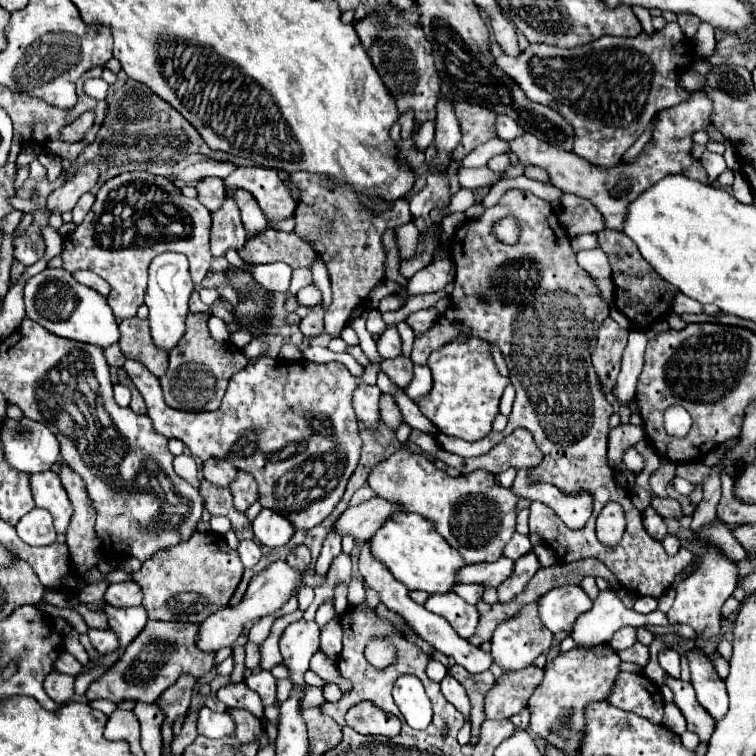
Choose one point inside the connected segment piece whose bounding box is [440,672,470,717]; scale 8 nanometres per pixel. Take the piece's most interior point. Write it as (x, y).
(453, 691)

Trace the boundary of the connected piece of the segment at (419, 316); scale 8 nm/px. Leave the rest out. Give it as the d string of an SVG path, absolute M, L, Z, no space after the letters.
M438 305L425 310L419 310L412 313L408 318L408 324L414 329L415 336L418 337L426 332L436 321L438 321L440 313Z

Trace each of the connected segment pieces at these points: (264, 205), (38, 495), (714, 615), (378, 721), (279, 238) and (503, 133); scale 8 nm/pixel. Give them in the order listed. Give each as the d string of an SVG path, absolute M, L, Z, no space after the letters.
M244 165L238 167L232 175L228 175L224 183L228 187L250 191L254 199L260 201L260 208L269 222L284 220L286 215L294 213L296 201L282 185L274 169Z
M52 471L34 473L30 475L30 489L32 489L36 507L48 509L50 515L54 517L56 533L66 533L66 527L72 515L72 505L60 483L60 477Z
M708 549L708 553L698 561L698 567L680 583L676 583L676 599L668 611L670 624L688 624L698 637L714 639L722 629L722 605L734 593L738 583L738 569L734 563L724 559L720 551Z
M360 701L346 713L346 725L350 725L363 735L384 735L392 738L401 731L401 721L398 717L382 711L374 703Z
M272 227L254 237L248 237L238 253L244 261L256 265L284 261L292 269L312 267L316 259L316 251L308 241L299 239L294 232L276 231Z
M498 115L494 127L496 127L496 135L500 139L504 139L504 141L510 141L510 139L514 139L514 137L524 133L524 129L514 119L510 119L508 115Z

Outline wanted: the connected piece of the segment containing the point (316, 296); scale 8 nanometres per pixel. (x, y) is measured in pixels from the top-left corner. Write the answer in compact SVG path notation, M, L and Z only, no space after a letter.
M310 283L308 287L300 289L296 297L298 297L300 305L316 305L316 303L322 301L322 291L314 283Z

